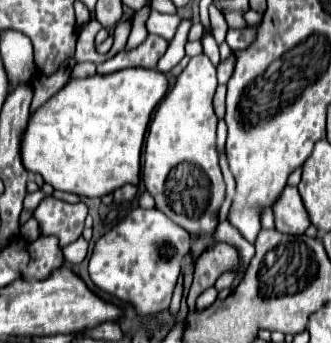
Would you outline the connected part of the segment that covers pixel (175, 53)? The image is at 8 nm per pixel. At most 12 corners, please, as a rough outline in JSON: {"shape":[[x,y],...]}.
{"shape":[[183,19],[157,71],[169,71],[185,57],[191,21]]}

